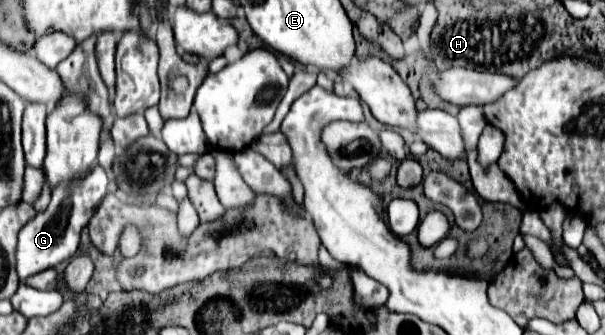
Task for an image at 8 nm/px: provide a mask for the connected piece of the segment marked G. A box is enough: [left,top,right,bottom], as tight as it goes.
[16,163,108,281]

